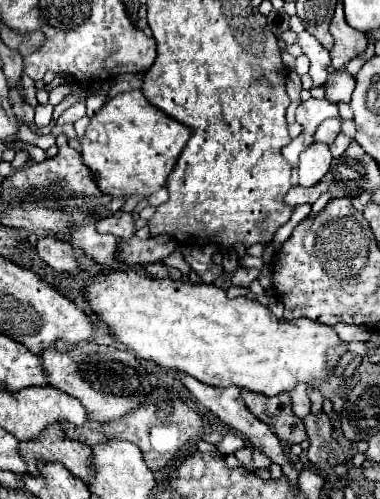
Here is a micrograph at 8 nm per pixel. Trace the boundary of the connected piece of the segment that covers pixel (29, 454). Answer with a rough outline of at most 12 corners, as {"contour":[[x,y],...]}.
{"contour":[[60,425],[36,441],[20,455],[32,475],[58,461],[84,483],[94,477],[92,449],[68,439]]}

